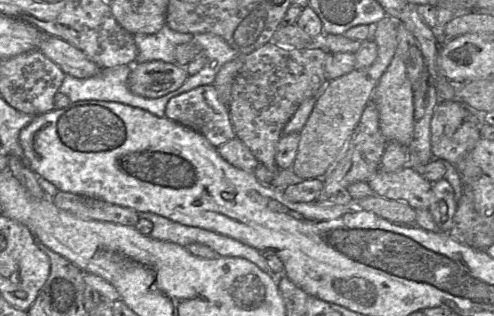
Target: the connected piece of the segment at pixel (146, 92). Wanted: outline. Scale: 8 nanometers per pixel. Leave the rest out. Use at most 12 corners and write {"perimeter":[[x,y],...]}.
{"perimeter":[[131,64],[129,90],[155,99],[178,89],[186,68]]}

